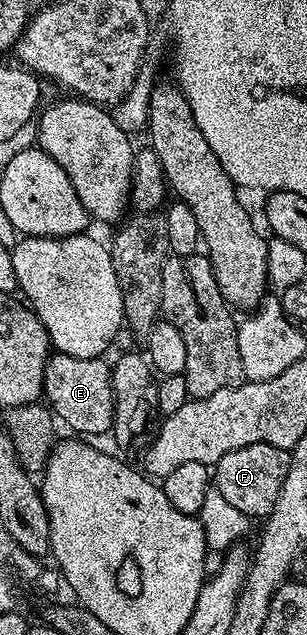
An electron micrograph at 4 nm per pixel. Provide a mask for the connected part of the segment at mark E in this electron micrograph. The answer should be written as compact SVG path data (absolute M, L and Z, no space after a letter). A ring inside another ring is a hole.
M52 354L45 365L43 394L56 420L79 437L103 435L115 425L115 395L111 391L111 367L106 358L86 359Z

